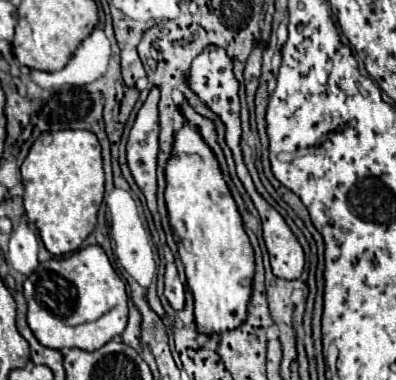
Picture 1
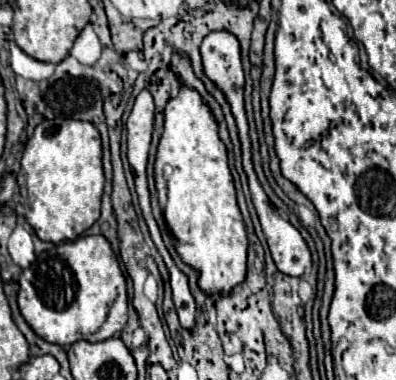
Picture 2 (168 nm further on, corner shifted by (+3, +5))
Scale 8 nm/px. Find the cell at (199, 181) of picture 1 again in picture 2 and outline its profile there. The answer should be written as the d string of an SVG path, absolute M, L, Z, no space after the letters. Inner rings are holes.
M180 86L180 94L172 98L164 112L164 132L156 154L156 190L162 214L170 228L174 246L184 264L198 272L198 286L208 296L228 296L234 286L246 278L246 228L236 204L234 180L226 160L226 148L218 138L218 124L200 94L192 88ZM164 166L172 166L172 174L164 176Z

